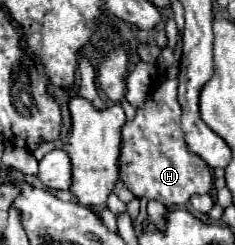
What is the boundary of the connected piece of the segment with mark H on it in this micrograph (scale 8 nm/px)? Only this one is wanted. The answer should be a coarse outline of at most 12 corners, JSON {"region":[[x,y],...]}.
{"region":[[178,69],[124,125],[120,179],[166,209],[210,193],[186,149]]}

